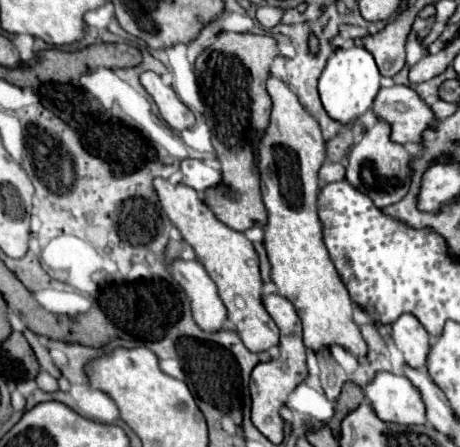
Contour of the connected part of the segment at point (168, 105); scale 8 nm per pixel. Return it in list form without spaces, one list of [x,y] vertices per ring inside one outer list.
[[[144,71],[140,73],[140,83],[144,89],[150,93],[154,103],[158,105],[160,117],[174,129],[174,131],[184,131],[194,125],[194,115],[192,111],[176,97],[174,89],[164,85],[160,75],[154,71]]]

